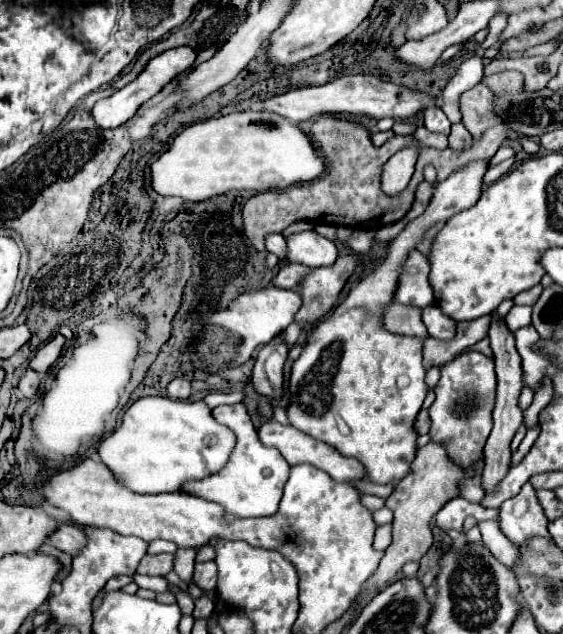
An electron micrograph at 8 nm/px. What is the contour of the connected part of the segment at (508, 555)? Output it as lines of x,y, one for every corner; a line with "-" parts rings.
497,520
484,521
478,524
485,546
501,563
512,567
519,558
518,548
501,533

